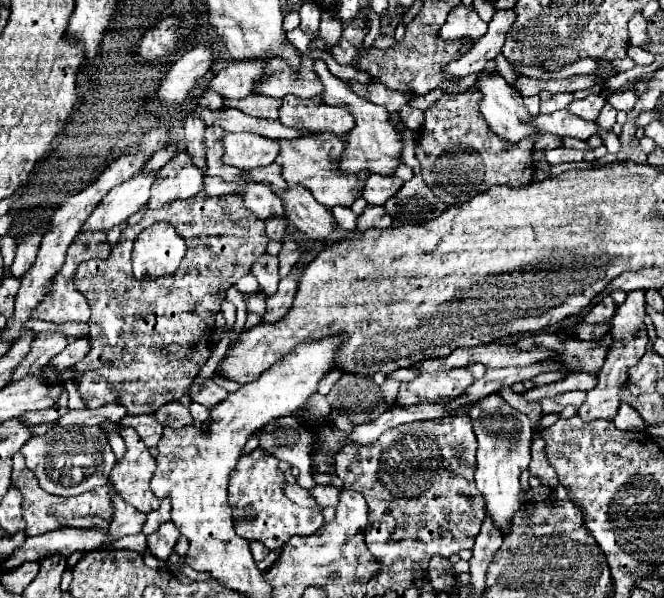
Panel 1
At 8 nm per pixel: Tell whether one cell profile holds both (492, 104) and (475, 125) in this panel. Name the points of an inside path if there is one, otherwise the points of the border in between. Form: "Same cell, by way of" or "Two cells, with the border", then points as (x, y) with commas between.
Two cells, with the border (477, 90), (483, 95), (480, 111), (488, 127), (502, 141), (517, 146), (523, 139), (534, 137), (534, 135), (541, 132)

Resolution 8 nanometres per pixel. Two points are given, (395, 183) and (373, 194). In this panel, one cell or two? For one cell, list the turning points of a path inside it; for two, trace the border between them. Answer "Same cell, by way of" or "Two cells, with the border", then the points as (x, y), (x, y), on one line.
Same cell, by way of (388, 192)

